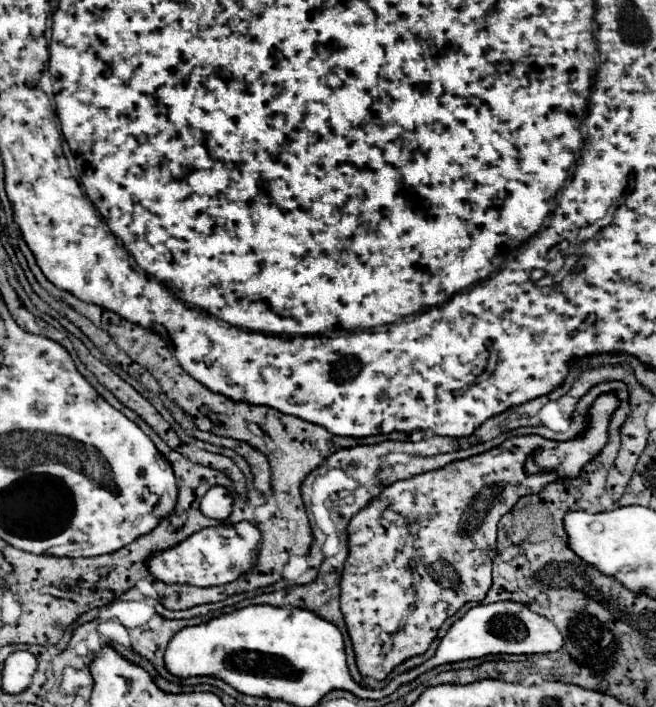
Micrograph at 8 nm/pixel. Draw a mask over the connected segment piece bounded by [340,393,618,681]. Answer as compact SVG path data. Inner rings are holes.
M614 393L600 395L590 409L590 429L574 441L558 443L538 435L526 437L510 437L500 447L484 451L480 455L454 461L446 467L420 473L416 477L404 479L402 495L388 497L388 489L374 499L368 507L356 513L350 521L350 555L346 559L340 578L340 609L344 613L346 629L354 645L356 665L362 677L374 677L378 681L386 679L386 675L400 665L404 659L414 655L422 655L430 643L434 641L440 625L452 617L464 603L482 601L486 591L492 585L492 559L496 557L496 525L498 519L508 513L514 503L530 493L538 493L544 485L562 479L562 477L578 477L580 469L600 453L608 439L608 413L616 409L618 401ZM528 455L534 455L536 463L542 471L536 475L528 475L524 463ZM400 499L404 503L404 525L408 529L390 525L382 513L386 509L394 511L394 501Z

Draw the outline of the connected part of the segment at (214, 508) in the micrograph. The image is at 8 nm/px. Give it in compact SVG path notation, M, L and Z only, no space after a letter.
M212 487L212 501L210 501L210 517L218 521L226 521L232 513L232 495L226 487Z

